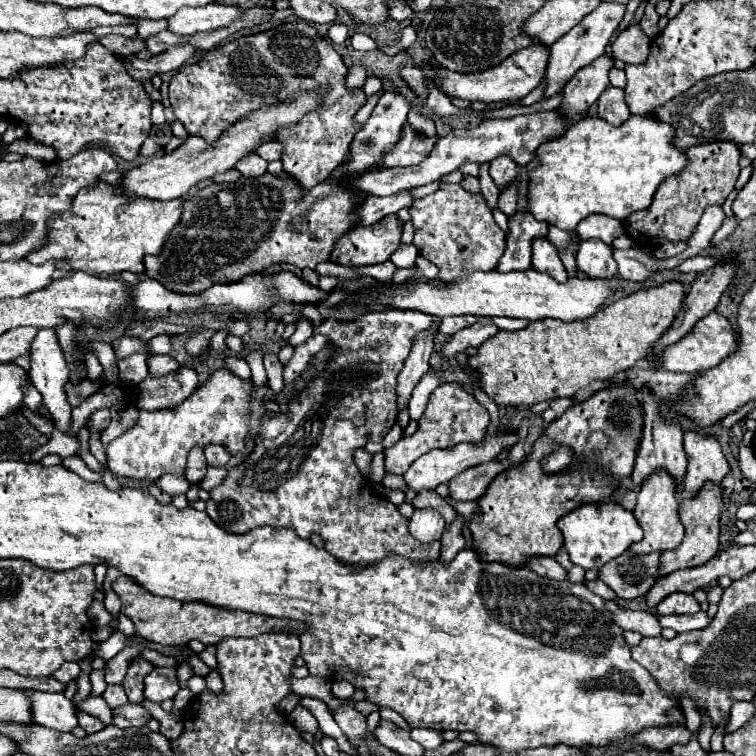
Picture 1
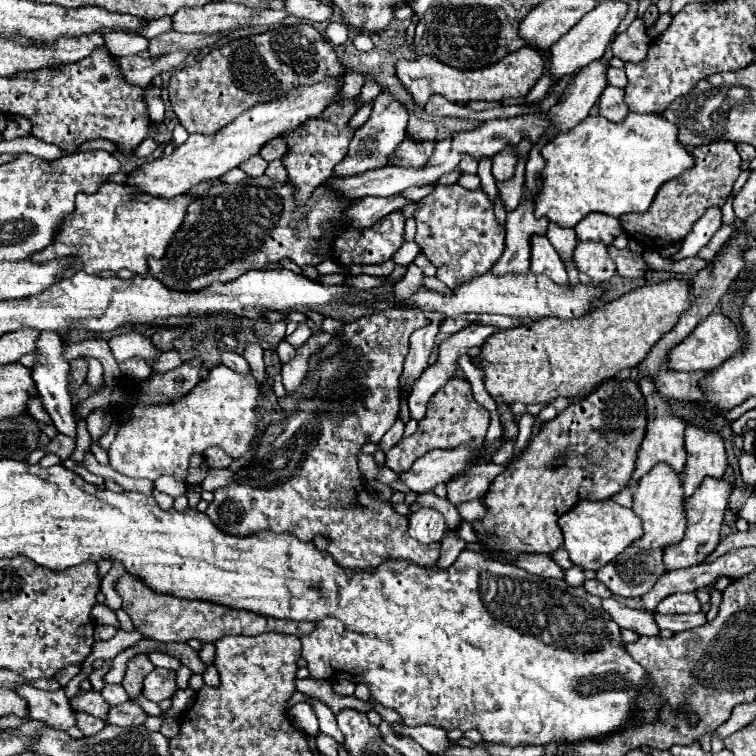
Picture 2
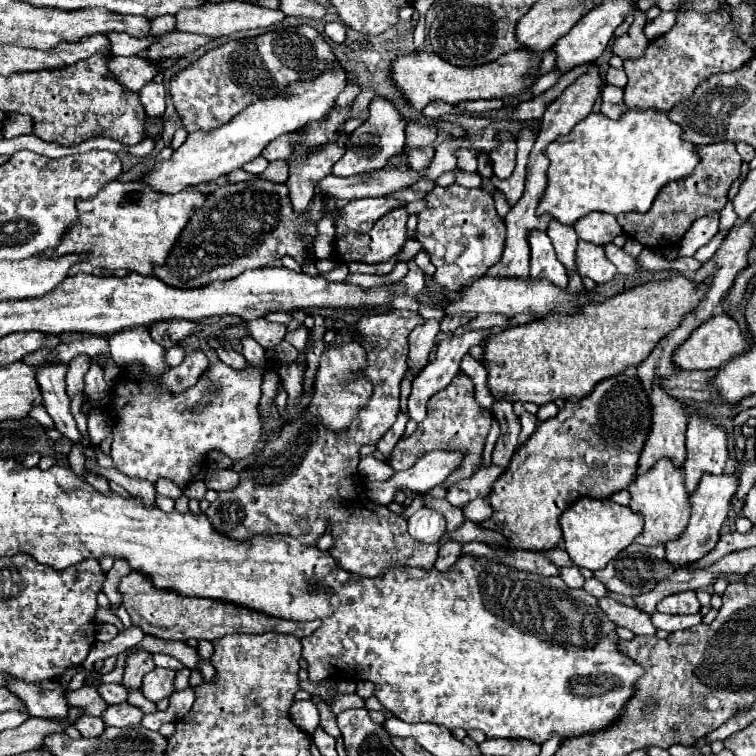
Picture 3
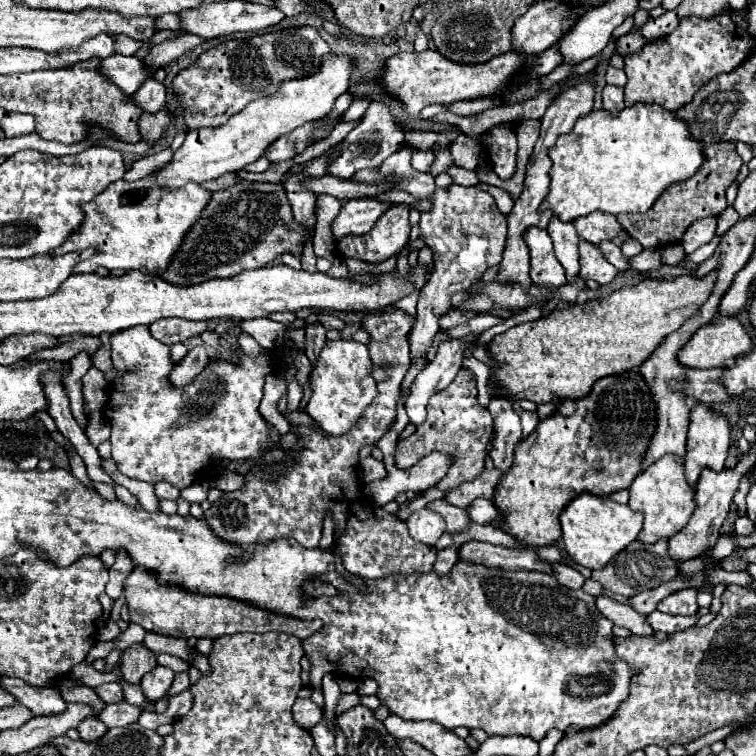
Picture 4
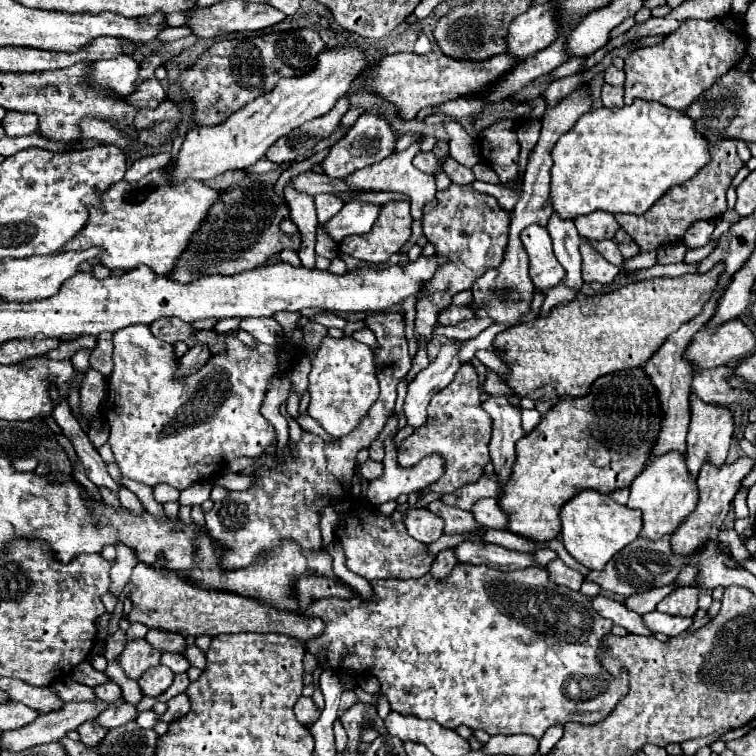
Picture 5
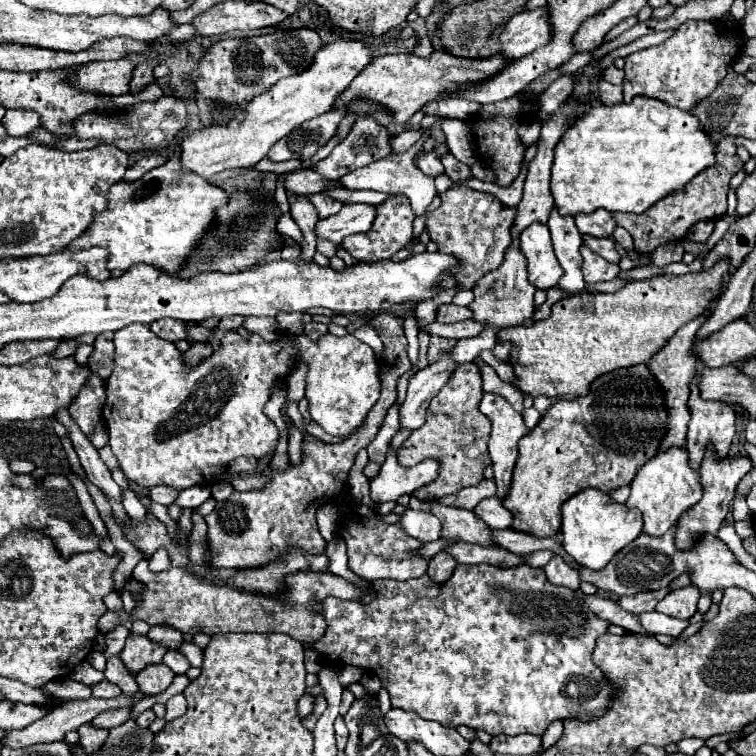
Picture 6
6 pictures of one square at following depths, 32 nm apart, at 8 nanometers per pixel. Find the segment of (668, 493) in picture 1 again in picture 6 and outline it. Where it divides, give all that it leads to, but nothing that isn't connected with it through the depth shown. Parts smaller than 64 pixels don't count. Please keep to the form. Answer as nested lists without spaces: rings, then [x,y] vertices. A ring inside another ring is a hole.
[[[670,448],[666,452],[660,452],[648,460],[636,478],[630,484],[630,498],[626,506],[638,508],[644,516],[644,534],[648,536],[662,536],[670,528],[674,528],[680,520],[680,516],[690,510],[700,498],[702,498],[702,486],[700,486],[700,474],[698,470],[692,470],[688,464],[688,454],[684,448]]]

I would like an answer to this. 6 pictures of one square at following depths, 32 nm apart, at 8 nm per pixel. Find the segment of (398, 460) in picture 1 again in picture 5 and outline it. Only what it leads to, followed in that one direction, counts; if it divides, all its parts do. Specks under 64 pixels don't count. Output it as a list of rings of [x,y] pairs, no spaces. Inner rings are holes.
[[[462,364],[462,368],[456,372],[456,378],[444,390],[432,396],[428,404],[426,424],[416,428],[414,434],[398,446],[398,464],[402,468],[404,466],[408,468],[418,464],[424,456],[440,454],[446,460],[446,472],[436,484],[419,492],[419,497],[429,492],[450,494],[464,484],[476,482],[484,474],[484,466],[490,462],[490,456],[488,456],[490,432],[492,432],[492,420],[490,416],[486,416],[486,412],[482,412],[482,406],[480,406],[476,370],[470,364]]]

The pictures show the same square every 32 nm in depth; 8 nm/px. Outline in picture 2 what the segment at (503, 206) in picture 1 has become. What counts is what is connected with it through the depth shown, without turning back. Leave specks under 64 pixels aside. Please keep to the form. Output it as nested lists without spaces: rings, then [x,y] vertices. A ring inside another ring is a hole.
[[[518,162],[518,164],[516,164],[516,174],[514,174],[514,178],[510,178],[510,180],[498,184],[500,202],[502,202],[502,206],[506,208],[506,212],[514,210],[514,208],[518,206],[518,202],[520,202],[522,186],[524,186],[524,164],[526,164],[526,162]]]

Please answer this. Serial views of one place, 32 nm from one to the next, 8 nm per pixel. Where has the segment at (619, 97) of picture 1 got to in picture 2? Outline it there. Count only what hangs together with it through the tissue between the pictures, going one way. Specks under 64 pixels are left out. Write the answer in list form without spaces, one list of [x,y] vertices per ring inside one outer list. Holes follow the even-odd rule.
[[[608,86],[600,96],[600,116],[610,122],[622,122],[628,116],[628,106],[624,102],[624,90]]]

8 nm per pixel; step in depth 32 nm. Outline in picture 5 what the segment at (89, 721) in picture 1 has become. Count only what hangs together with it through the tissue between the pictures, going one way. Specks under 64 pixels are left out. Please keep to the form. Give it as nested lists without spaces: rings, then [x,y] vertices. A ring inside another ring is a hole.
[[[88,720],[86,724],[82,724],[82,728],[78,728],[80,734],[80,742],[84,742],[86,746],[96,746],[104,736],[106,736],[106,728],[100,728],[100,724],[94,724],[94,720]]]

